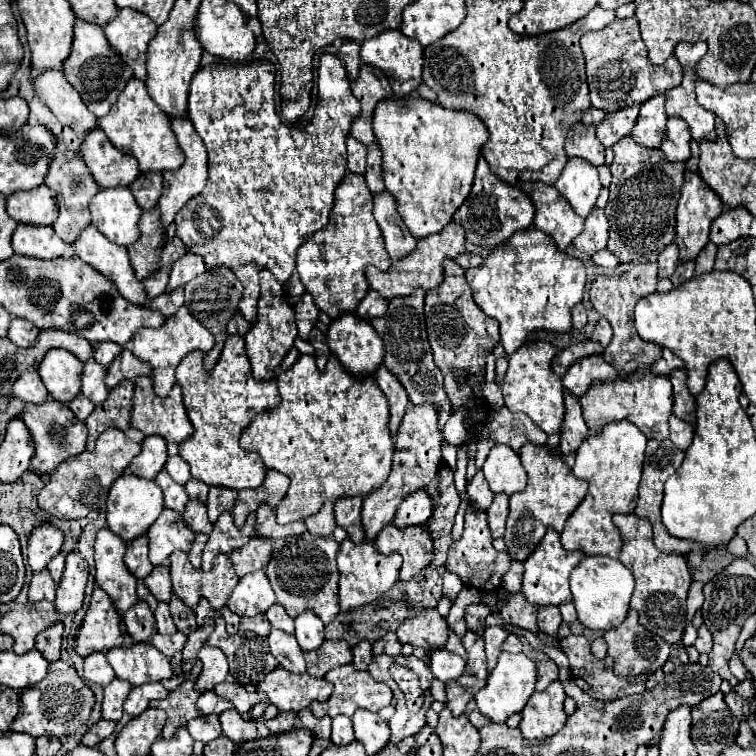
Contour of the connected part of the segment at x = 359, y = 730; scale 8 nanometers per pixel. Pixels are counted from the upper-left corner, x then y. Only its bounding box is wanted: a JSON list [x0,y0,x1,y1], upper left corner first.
[353,709,389,755]

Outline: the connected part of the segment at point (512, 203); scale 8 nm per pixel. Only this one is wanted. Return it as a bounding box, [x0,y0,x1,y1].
[453,155,535,247]

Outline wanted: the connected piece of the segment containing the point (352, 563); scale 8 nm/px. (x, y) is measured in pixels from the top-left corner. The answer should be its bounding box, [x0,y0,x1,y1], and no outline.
[337,537,401,611]

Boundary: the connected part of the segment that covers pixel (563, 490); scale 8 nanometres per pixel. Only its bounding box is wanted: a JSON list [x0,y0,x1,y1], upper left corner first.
[507,443,587,559]

